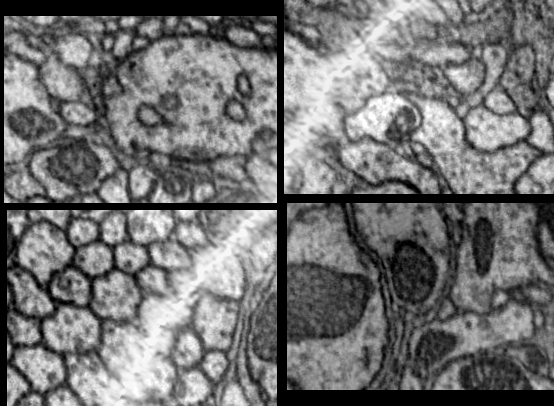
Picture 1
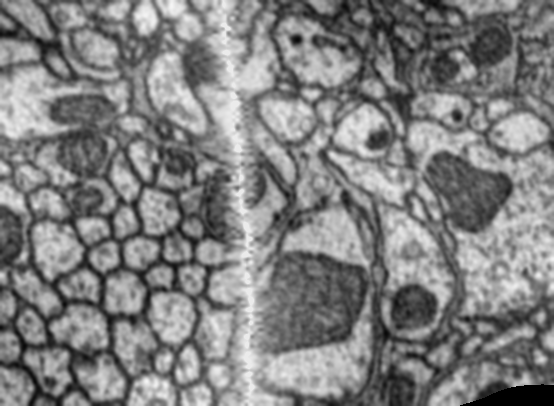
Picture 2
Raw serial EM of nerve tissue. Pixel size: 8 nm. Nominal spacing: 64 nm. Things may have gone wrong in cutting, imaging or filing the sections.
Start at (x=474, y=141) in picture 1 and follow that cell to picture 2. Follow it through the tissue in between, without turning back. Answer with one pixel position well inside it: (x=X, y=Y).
(x=517, y=134)

